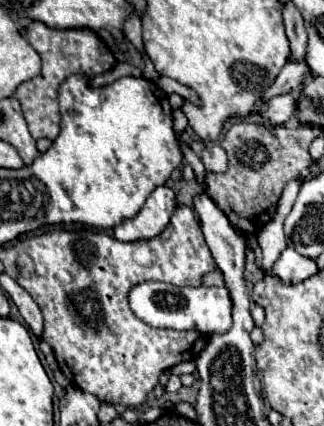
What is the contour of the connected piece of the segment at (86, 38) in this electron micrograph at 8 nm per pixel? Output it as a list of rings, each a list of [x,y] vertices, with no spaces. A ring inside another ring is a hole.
[[[30,22],[26,30],[26,38],[30,46],[42,58],[42,72],[20,84],[16,90],[16,98],[20,100],[24,120],[28,124],[30,134],[38,138],[54,140],[60,132],[60,112],[58,112],[58,88],[72,74],[84,74],[88,78],[108,72],[116,66],[116,58],[112,50],[98,38],[92,30],[52,30],[42,22]]]

